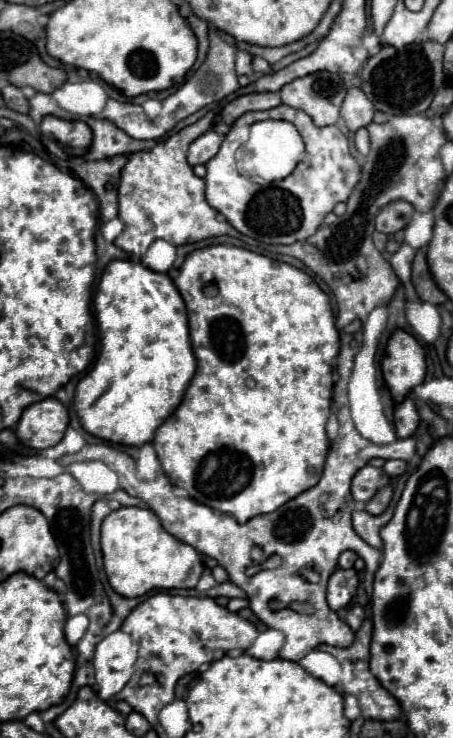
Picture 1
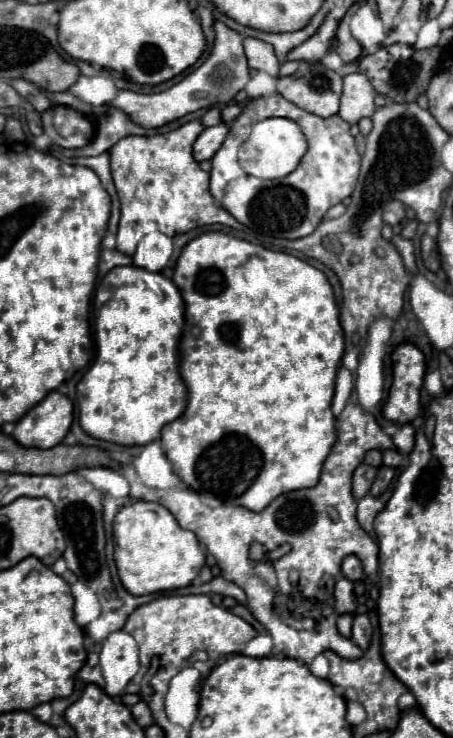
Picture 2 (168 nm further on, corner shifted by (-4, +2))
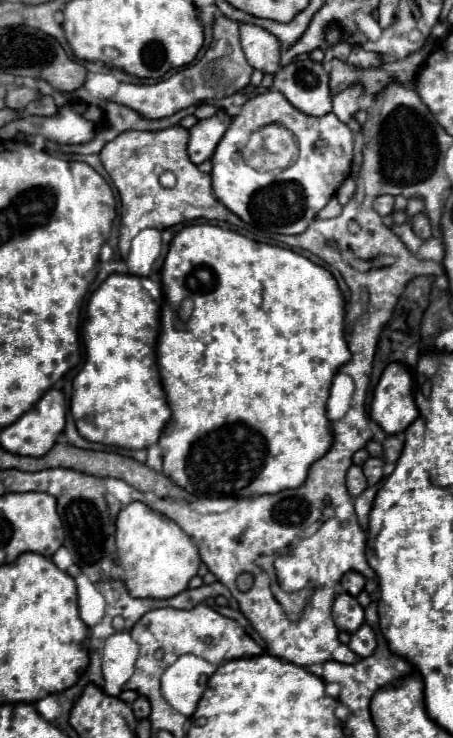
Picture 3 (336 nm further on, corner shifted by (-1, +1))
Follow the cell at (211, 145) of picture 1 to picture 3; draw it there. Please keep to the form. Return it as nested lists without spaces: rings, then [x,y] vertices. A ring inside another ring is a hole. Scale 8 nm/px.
[[[216,113],[210,119],[202,119],[198,121],[192,129],[190,129],[190,141],[188,141],[188,155],[192,163],[202,163],[206,159],[210,159],[216,151],[218,141],[222,139],[222,135],[226,133],[228,125],[230,125],[230,117],[226,113]]]

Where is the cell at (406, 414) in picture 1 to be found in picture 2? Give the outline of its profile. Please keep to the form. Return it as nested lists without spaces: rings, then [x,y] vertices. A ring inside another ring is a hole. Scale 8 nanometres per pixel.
[[[401,424],[397,434],[393,436],[393,444],[395,444],[399,454],[407,456],[413,450],[413,444],[415,444],[415,428],[411,424]]]

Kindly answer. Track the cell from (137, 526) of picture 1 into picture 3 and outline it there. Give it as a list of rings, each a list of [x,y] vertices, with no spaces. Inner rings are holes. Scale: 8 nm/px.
[[[134,501],[120,509],[116,517],[116,553],[118,563],[126,571],[126,587],[132,597],[174,597],[188,587],[188,581],[200,567],[198,547],[192,537],[186,535],[172,519],[152,511],[142,501]]]

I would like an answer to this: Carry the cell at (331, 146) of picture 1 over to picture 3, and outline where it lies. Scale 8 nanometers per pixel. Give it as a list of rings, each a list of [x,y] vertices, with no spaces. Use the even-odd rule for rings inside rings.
[[[264,91],[242,105],[242,111],[232,119],[232,125],[220,139],[216,153],[212,155],[212,189],[218,201],[244,223],[270,233],[298,235],[308,229],[318,211],[334,197],[344,179],[348,179],[352,169],[352,149],[352,131],[346,123],[338,121],[334,113],[310,117],[290,105],[280,91]],[[270,123],[286,125],[298,137],[300,155],[290,169],[258,173],[242,161],[242,149],[252,131]]]

